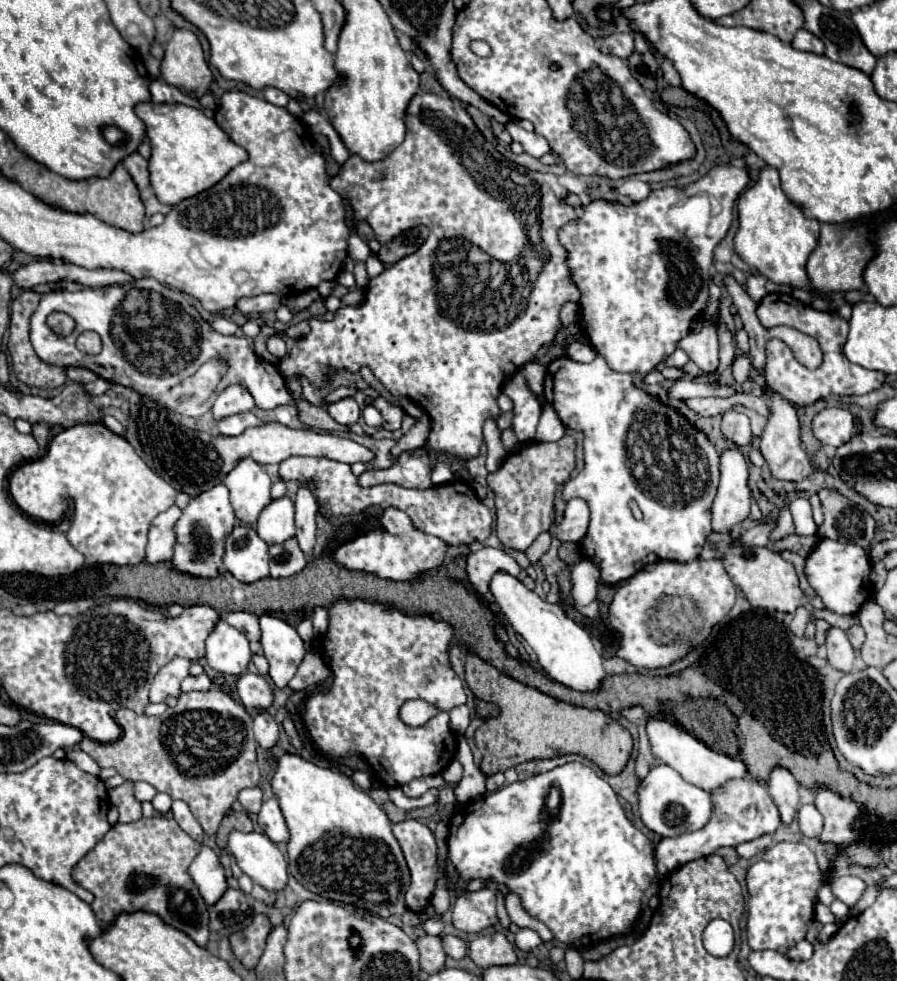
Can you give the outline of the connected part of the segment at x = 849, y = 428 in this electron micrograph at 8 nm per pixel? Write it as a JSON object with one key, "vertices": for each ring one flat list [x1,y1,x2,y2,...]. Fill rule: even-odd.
{"vertices":[[826,407,812,419,812,433,822,445,840,447,854,435,854,417,840,407]]}

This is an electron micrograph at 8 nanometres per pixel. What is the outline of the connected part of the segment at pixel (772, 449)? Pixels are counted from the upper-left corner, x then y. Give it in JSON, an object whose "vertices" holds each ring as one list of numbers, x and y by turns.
{"vertices":[[764,391,764,393,768,397,768,401,770,401,772,415,768,417,768,423,766,423,764,433,760,437,760,445,758,445,760,453,764,455,766,465,768,465,768,469,770,469,774,479,780,479,780,481,802,481,802,479,806,479,812,473,812,465,810,465,810,457,806,455,806,451,800,445,800,425,798,425,796,411,778,393,772,393,772,391]]}

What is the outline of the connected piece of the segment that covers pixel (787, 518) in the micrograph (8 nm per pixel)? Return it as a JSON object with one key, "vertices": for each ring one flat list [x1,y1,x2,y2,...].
{"vertices":[[784,507,784,509,780,509,780,517,778,517,778,525,776,525,776,529,772,531,772,535,770,535,770,543,774,543,776,539,780,539,780,537,786,537,786,535,792,535,794,533,794,525,792,525,792,515,790,515,790,511]]}

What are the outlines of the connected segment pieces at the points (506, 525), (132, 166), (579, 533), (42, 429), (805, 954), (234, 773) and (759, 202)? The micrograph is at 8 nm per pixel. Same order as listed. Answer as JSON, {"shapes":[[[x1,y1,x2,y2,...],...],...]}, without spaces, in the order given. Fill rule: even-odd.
{"shapes":[[[570,435,556,443,530,443,520,453,512,453,494,475,488,475,488,487,496,495,496,533,506,549,524,551,540,533,550,529,556,489,568,481,576,467,574,447,576,443]],[[132,153,130,157,126,157,124,161,124,167,126,171,132,175,134,183,140,187,140,189,146,189,150,185,150,173,148,173,148,163,146,159,142,159,140,153]],[[582,499,568,501,564,509,564,517,556,525,556,539,578,543,588,531,588,521,590,521,590,511,586,501]],[[40,423,40,425,34,425,34,431,32,431,32,435,34,435,34,439,38,441,40,449,44,451,44,449,46,449,46,445,48,445,48,437,50,437,50,429,48,429,48,425,44,425,44,423]],[[806,939,804,941,800,941,800,943,796,943,794,947,790,947,784,955,788,957,788,959,798,959,798,961,802,961,802,959,810,959,810,955,812,955,812,943,808,943]],[[210,689,206,693,190,691,178,697,176,707,168,707,158,717,136,715,130,709,118,709,116,721,122,727,122,737,112,743,96,743,88,737,80,741,80,749,88,753,100,767,114,767,124,781,146,781,156,791,168,793,174,797,186,797,194,817,200,821,204,833,214,835,220,827,220,821,232,811,234,797,238,797,240,789,258,787,260,769,256,761,256,739,252,731,252,715,244,709,240,701,236,701,224,689]],[[762,169,758,181,740,195,738,221,740,227,734,237,734,249,742,261,756,267,776,285,790,285,814,293,814,287,806,275,806,261,818,243,820,223,816,219,806,219,802,211,788,201,780,187,776,169]]]}

